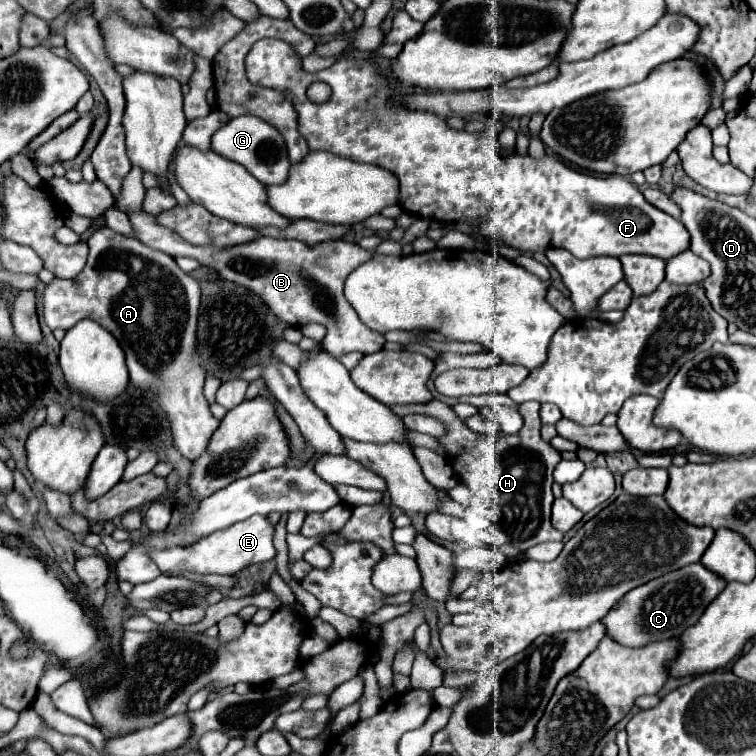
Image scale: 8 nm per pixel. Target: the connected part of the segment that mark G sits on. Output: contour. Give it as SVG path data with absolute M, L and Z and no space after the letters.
M238 116L232 118L226 126L222 126L214 136L212 136L212 150L232 162L242 164L254 178L258 178L262 184L272 186L288 180L288 170L290 170L290 160L286 154L284 138L282 134L270 126L268 122L256 118L256 116Z

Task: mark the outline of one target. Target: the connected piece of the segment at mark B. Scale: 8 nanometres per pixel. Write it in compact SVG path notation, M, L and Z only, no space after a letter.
M132 210L128 216L134 228L134 236L144 242L146 246L160 250L170 256L192 256L202 266L212 266L218 274L228 280L252 290L276 318L288 322L290 326L304 326L310 322L326 326L326 336L322 340L322 348L332 356L340 358L348 352L362 352L372 354L382 350L384 336L368 330L364 322L360 322L354 308L344 298L344 280L346 276L356 270L356 266L372 260L376 252L364 250L362 246L348 242L348 240L332 240L308 246L300 240L282 240L282 238L268 238L262 236L254 242L244 246L232 246L224 250L216 250L210 246L192 246L184 242L176 232L160 226L154 214L144 210Z

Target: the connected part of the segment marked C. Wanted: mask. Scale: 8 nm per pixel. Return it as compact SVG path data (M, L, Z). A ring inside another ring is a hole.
M700 562L664 574L644 586L638 586L636 590L630 590L624 598L620 598L620 602L616 602L616 606L612 606L612 610L602 618L606 636L628 648L676 638L700 620L706 606L724 590L724 586L726 582L706 570Z

